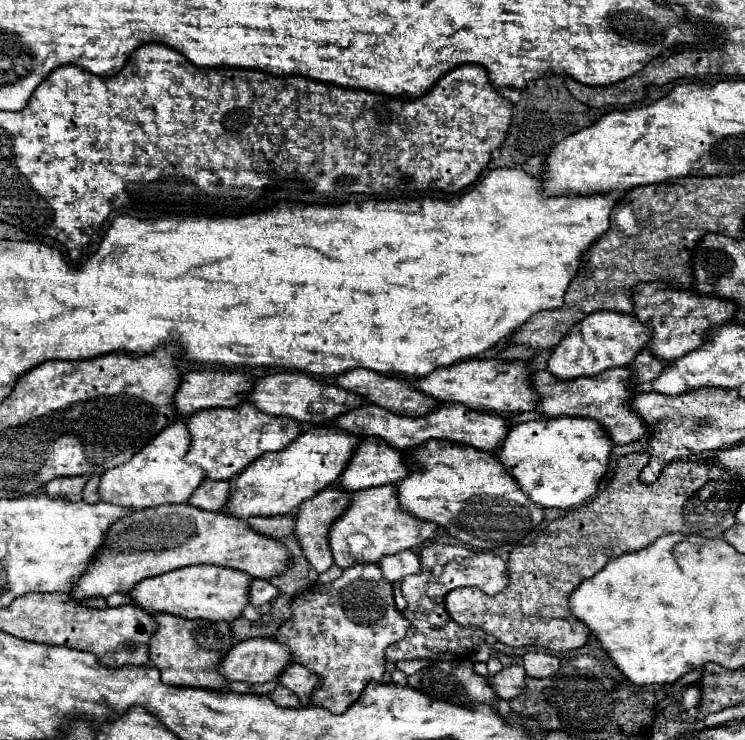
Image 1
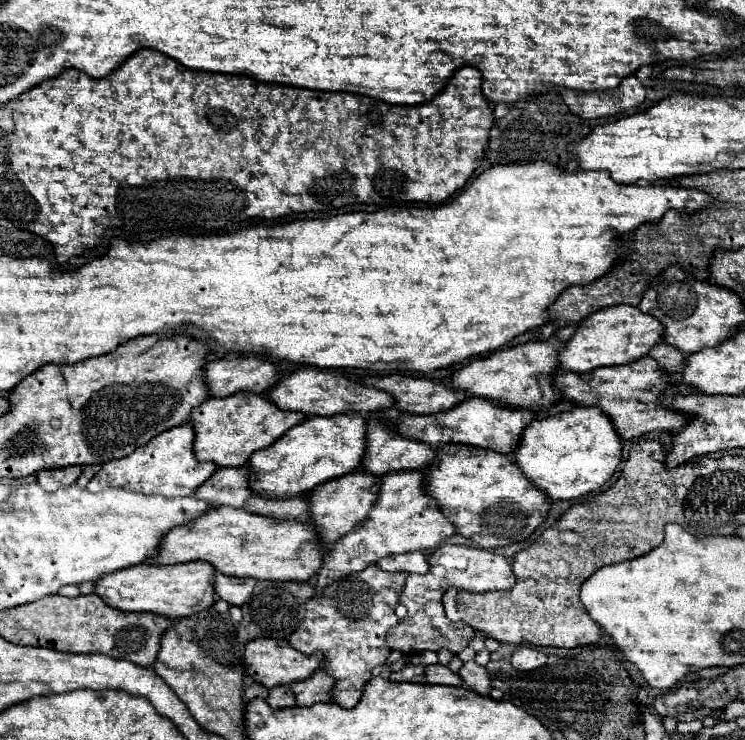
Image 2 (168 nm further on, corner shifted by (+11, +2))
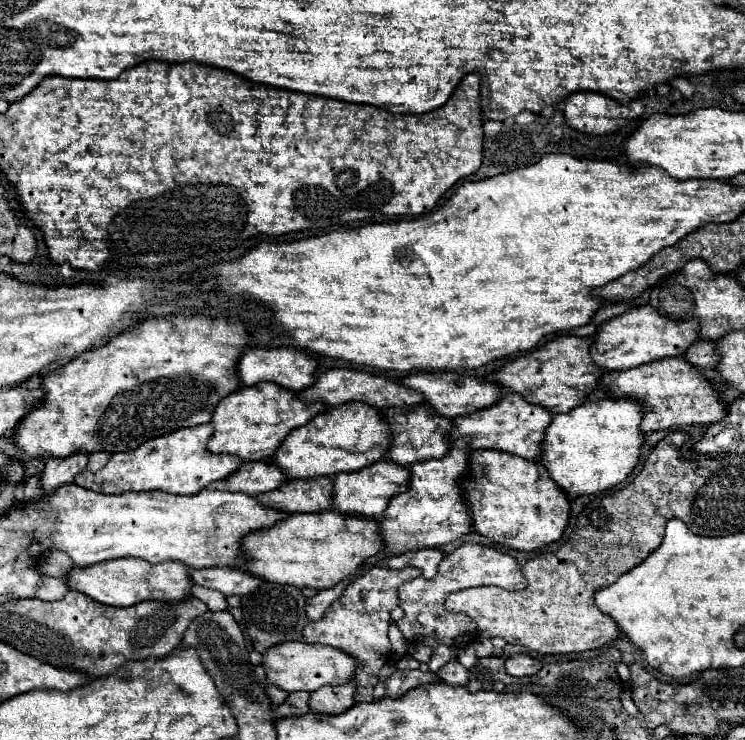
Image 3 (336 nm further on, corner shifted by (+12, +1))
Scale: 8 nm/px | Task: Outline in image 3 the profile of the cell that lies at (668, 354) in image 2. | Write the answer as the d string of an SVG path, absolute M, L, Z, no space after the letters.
M698 341L690 345L688 351L684 353L684 359L696 369L712 369L712 363L716 363L714 341Z

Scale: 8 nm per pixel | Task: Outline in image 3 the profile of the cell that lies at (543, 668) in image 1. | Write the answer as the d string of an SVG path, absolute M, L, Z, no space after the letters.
M518 653L506 659L506 673L512 677L526 677L526 675L536 675L540 671L542 663L526 653Z

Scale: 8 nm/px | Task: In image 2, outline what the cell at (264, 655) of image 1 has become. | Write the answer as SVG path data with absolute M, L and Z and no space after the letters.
M257 638L245 646L245 668L247 668L247 674L251 678L255 678L259 684L273 688L273 686L281 686L281 684L301 682L301 680L313 676L317 670L323 670L323 658L321 658L321 654L307 656L307 654L297 652L289 646L287 640L283 646L283 640Z

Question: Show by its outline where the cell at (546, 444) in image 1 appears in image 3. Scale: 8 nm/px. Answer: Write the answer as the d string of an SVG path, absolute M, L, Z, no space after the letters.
M600 399L600 401L588 401L570 413L554 415L552 423L546 427L546 437L540 443L540 457L536 459L544 469L550 473L552 481L568 495L568 497L580 497L580 495L594 495L600 491L606 491L618 483L622 483L632 469L636 467L636 461L640 457L640 447L644 443L644 435L640 433L640 419L642 419L642 407L634 403L634 399Z

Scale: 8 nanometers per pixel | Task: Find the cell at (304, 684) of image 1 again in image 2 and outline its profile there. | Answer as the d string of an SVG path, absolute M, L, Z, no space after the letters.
M315 672L311 678L291 684L295 698L297 698L297 706L311 706L317 702L331 702L333 700L333 690L335 686L335 678L321 672Z

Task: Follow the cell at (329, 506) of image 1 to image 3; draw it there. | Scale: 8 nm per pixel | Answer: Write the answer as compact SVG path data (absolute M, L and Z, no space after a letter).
M378 461L374 465L364 467L362 471L354 473L340 473L334 477L334 493L332 493L332 507L342 515L364 515L380 519L388 507L390 497L408 489L410 471L404 467L392 467L392 463Z

